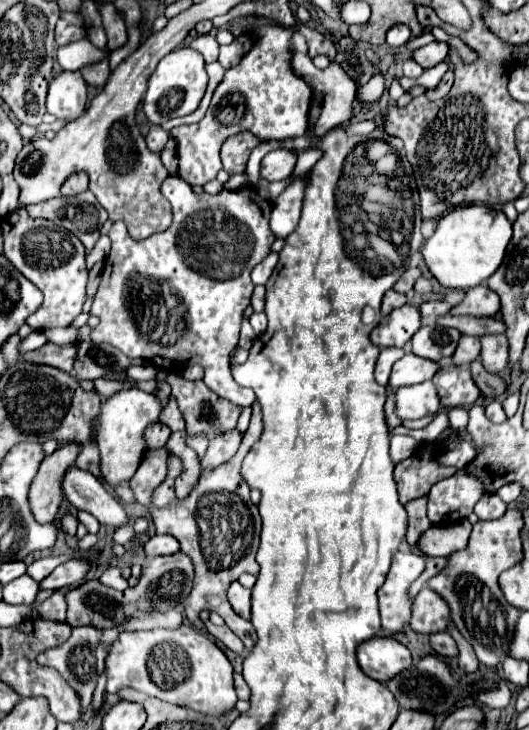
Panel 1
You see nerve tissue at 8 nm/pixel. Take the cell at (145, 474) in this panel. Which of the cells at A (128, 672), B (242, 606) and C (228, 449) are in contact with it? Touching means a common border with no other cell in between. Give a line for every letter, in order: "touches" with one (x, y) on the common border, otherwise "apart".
A: touches (194, 627)
B: touches (230, 603)
C: touches (228, 459)

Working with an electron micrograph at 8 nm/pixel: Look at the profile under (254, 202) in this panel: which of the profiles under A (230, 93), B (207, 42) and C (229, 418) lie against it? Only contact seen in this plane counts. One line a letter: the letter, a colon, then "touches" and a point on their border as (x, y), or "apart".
A: touches (184, 180)
B: apart
C: touches (220, 395)

